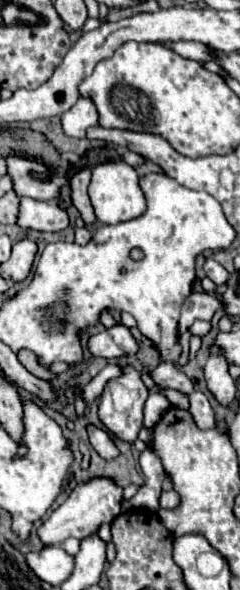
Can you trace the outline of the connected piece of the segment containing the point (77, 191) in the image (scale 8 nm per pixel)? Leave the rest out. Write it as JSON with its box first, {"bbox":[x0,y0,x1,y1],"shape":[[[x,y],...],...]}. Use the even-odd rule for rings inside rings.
{"bbox":[69,168,95,224],"shape":[[[91,168],[79,170],[69,180],[69,186],[71,186],[71,202],[79,210],[79,214],[81,214],[81,218],[83,218],[85,224],[93,224],[95,222],[95,214],[93,214],[93,208],[91,208],[91,202],[89,202],[89,196],[87,196],[89,180],[91,180]]]}

